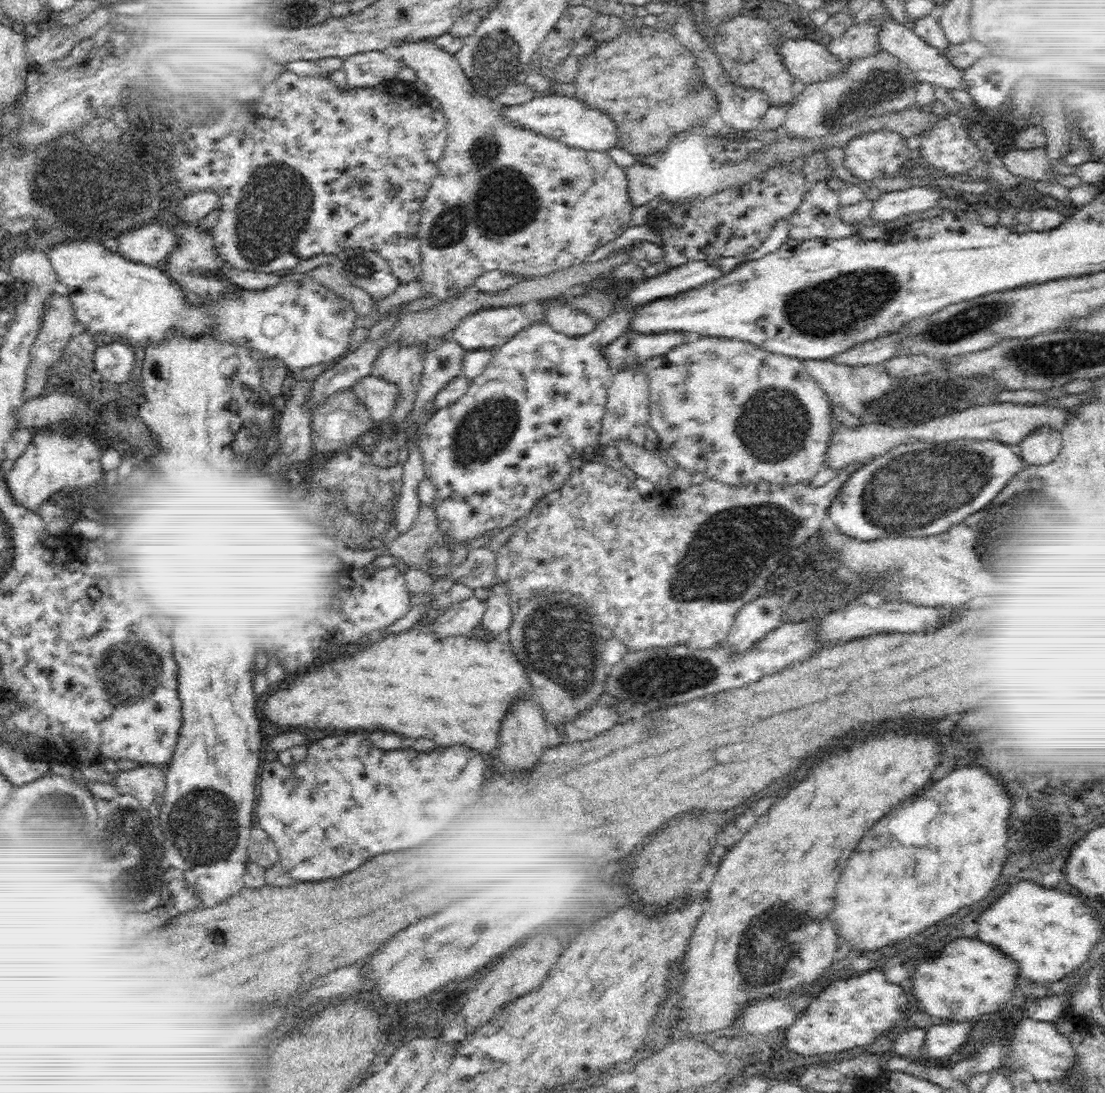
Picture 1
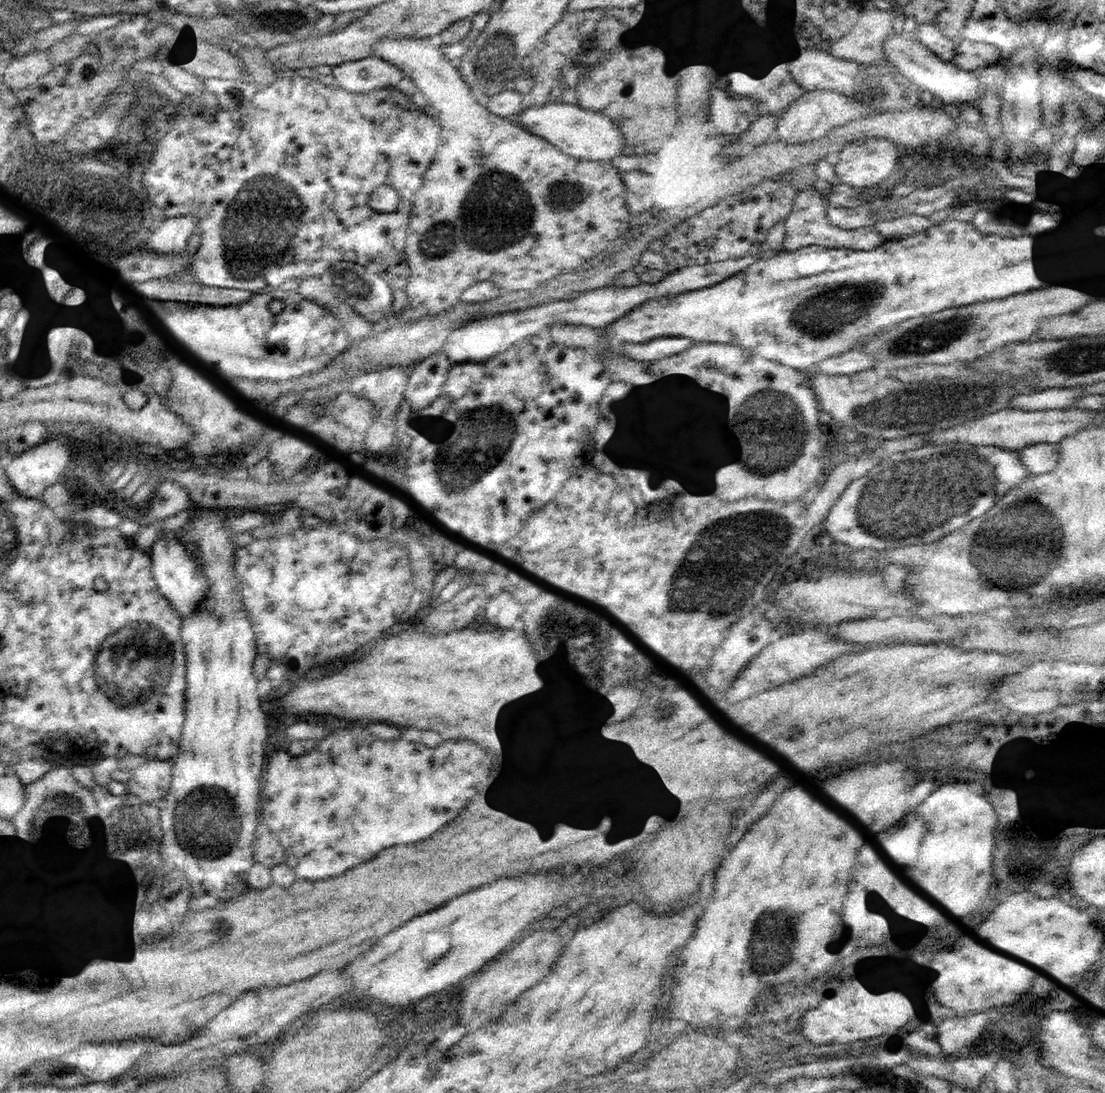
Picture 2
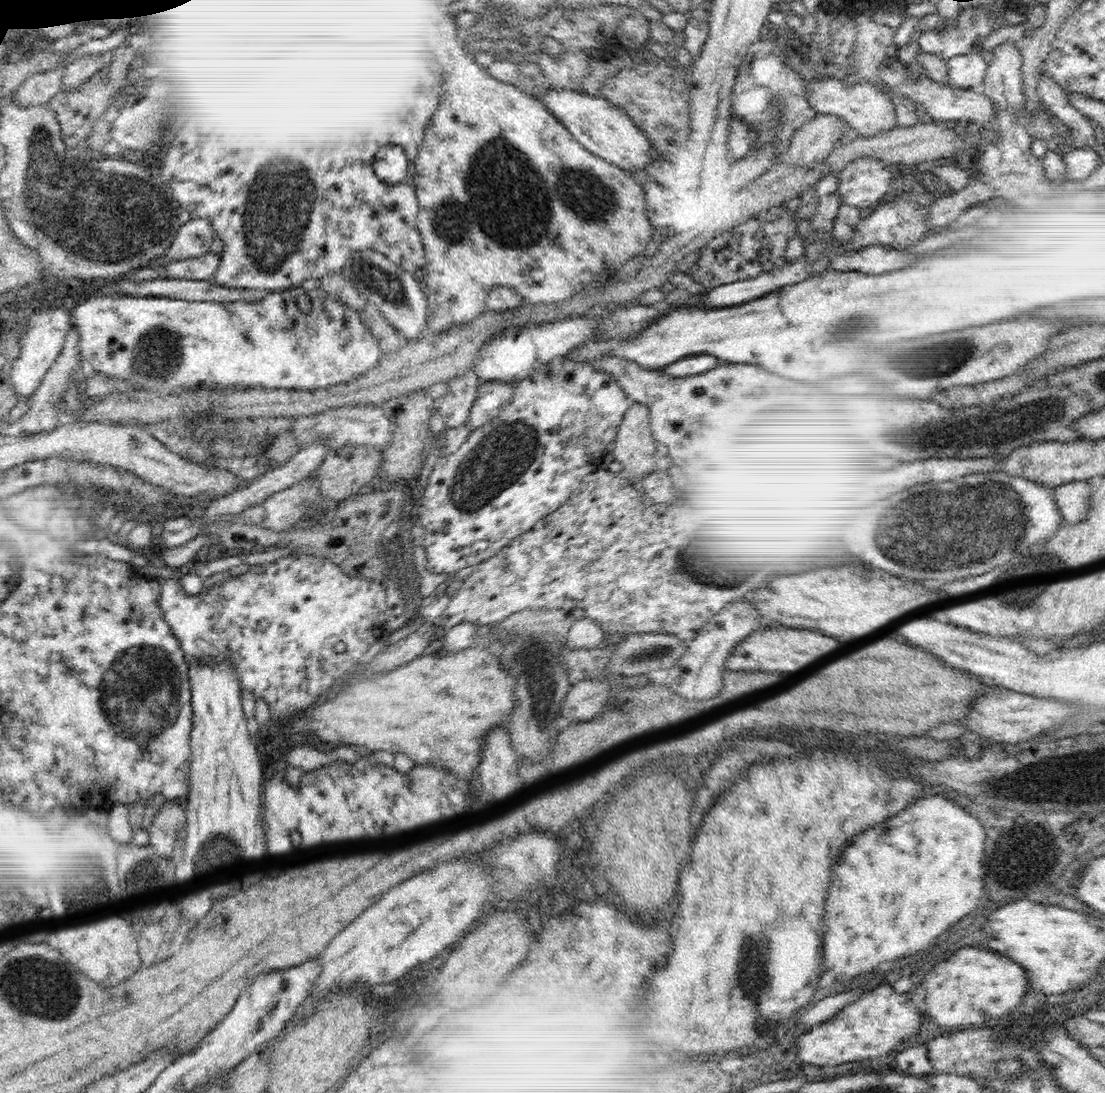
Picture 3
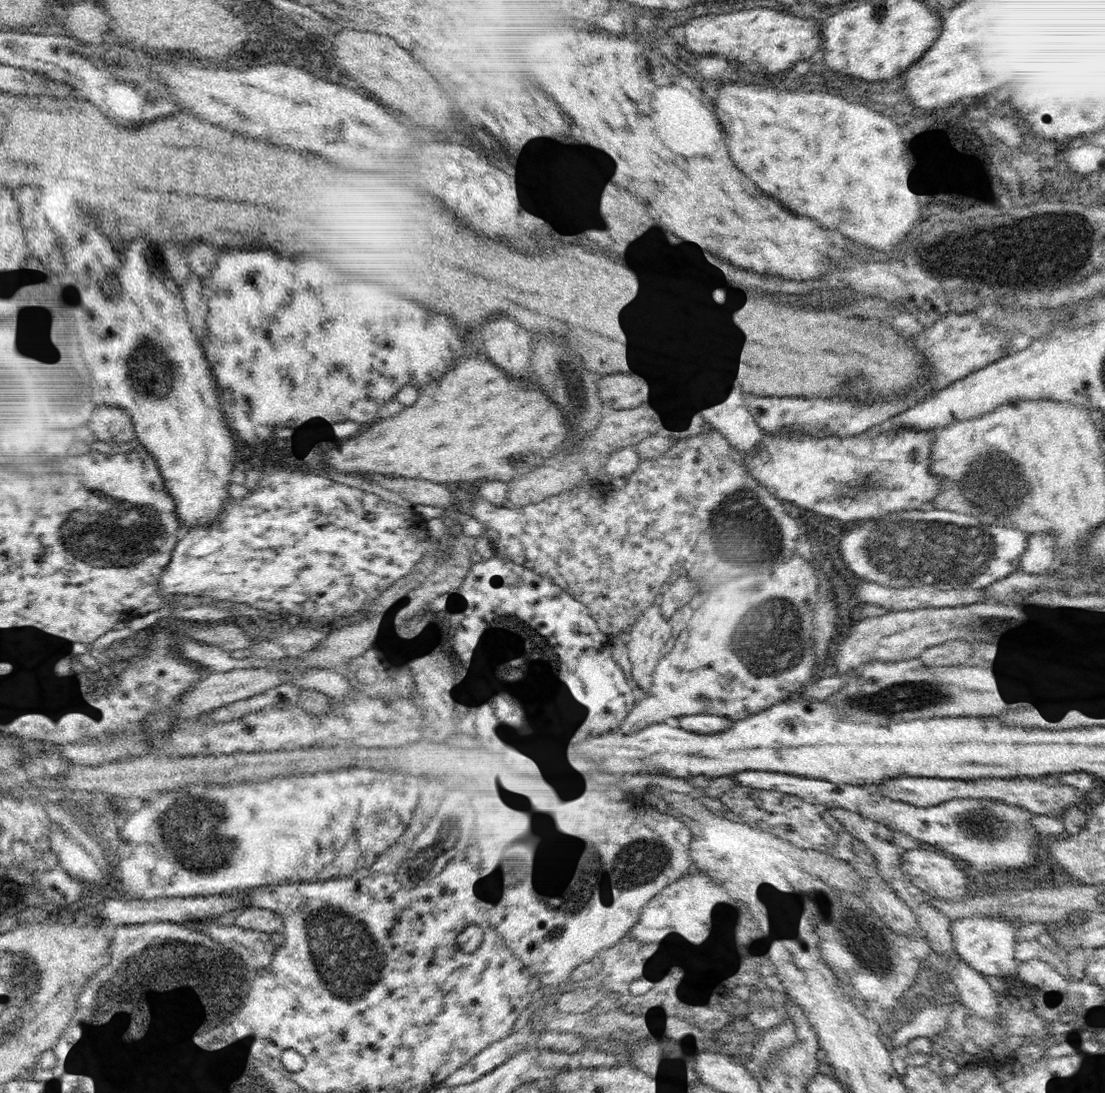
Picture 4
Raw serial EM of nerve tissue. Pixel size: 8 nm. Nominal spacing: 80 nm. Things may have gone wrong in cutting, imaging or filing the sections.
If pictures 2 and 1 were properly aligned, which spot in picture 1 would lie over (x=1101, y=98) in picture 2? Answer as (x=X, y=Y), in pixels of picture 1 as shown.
(x=1103, y=96)

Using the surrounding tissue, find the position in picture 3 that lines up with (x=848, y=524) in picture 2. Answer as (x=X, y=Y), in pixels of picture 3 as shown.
(x=859, y=540)

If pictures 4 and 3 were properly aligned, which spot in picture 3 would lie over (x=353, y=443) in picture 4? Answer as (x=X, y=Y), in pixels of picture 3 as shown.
(x=345, y=737)

